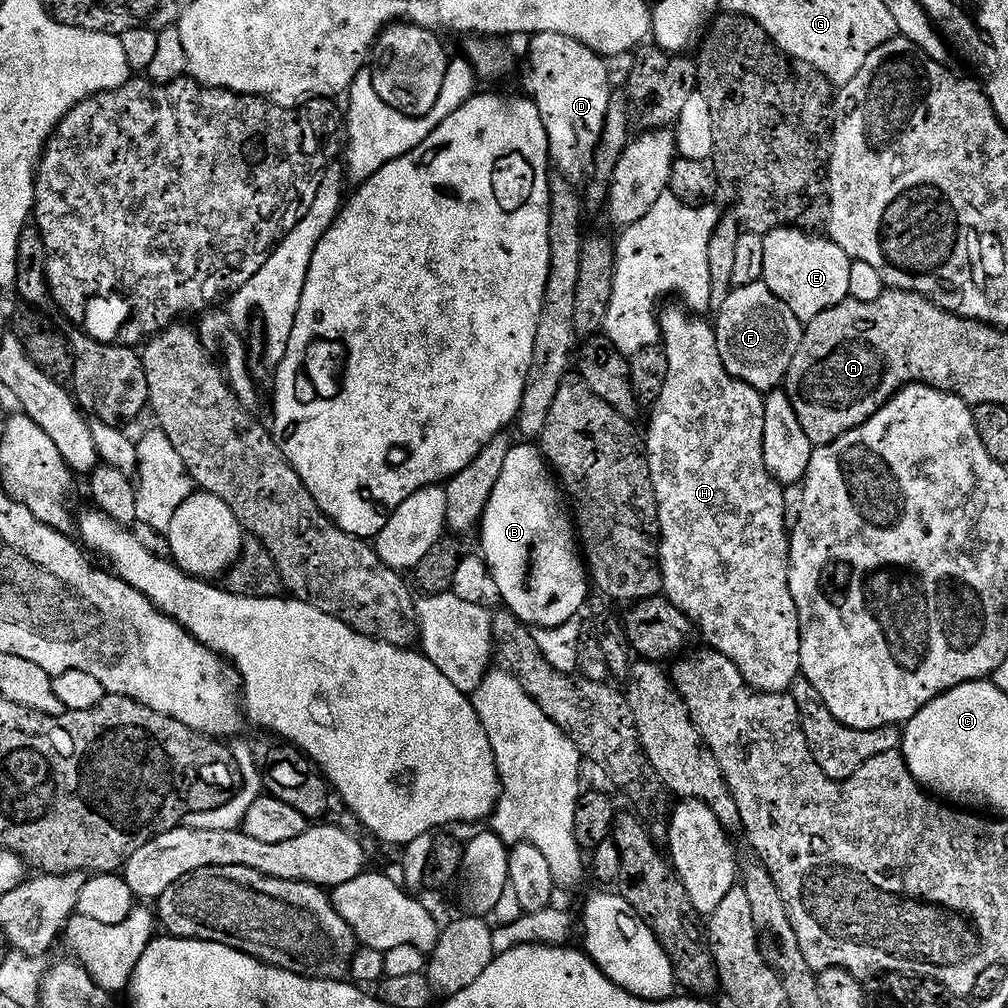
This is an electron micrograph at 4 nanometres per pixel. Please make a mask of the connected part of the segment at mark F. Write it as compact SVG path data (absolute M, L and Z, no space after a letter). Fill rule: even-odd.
M763 282L733 287L726 298L726 306L715 313L714 327L722 366L726 366L734 378L758 389L761 394L783 385L784 376L790 370L790 362L794 362L794 354L798 354L805 329L794 310L790 310L790 306L786 306L786 302L775 296Z

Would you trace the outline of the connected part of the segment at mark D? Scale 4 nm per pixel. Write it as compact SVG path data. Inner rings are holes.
M539 32L527 44L528 64L532 67L530 96L538 106L538 114L542 114L542 126L546 126L551 163L557 173L567 176L573 182L580 182L588 171L593 171L596 152L600 148L600 139L606 126L606 114L614 95L614 89L608 85L609 61L582 42L553 32Z

